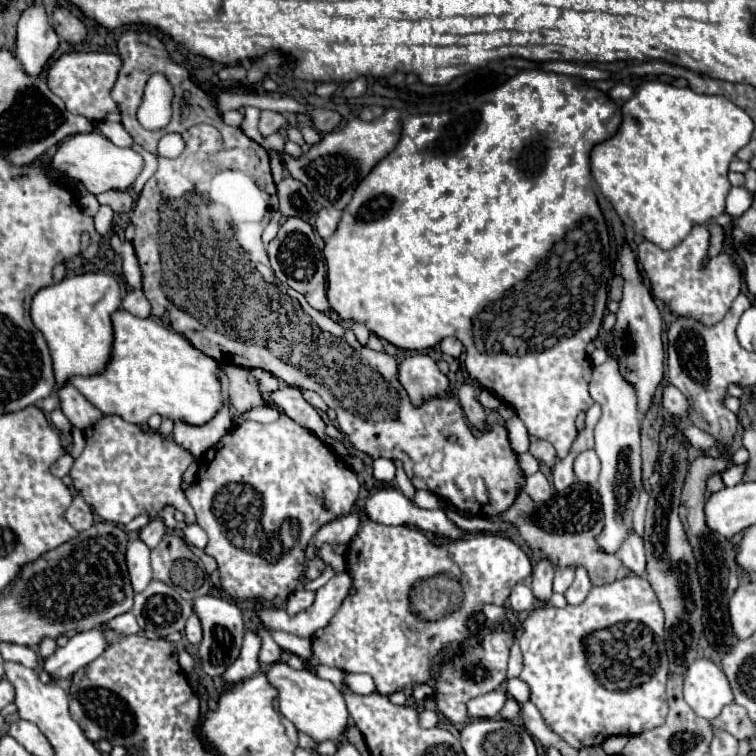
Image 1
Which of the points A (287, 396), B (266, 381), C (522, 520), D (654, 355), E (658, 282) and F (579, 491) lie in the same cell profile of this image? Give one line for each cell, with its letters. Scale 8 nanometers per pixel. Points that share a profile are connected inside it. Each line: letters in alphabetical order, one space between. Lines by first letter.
A
B
C F
D
E

